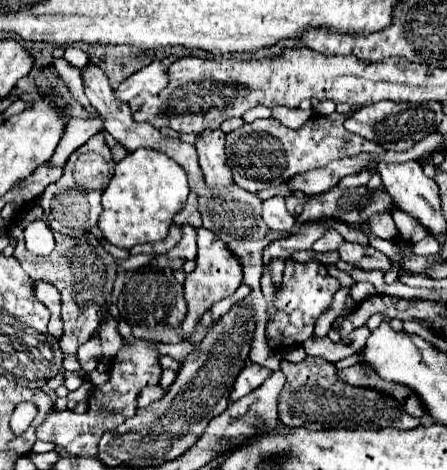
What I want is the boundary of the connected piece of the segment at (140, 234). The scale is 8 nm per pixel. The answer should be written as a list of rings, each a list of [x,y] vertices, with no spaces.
[[[139,148],[127,154],[117,166],[109,186],[103,192],[103,212],[99,228],[111,244],[119,248],[133,248],[137,244],[153,244],[167,236],[171,216],[183,210],[189,196],[185,170],[163,152]]]

